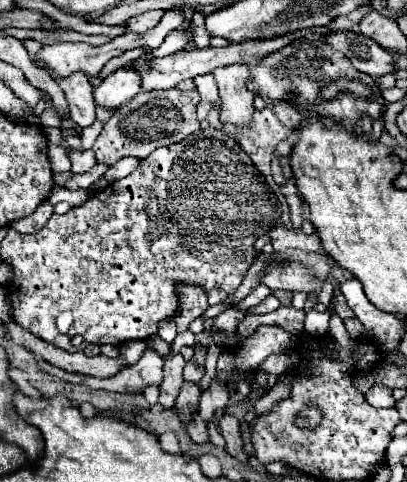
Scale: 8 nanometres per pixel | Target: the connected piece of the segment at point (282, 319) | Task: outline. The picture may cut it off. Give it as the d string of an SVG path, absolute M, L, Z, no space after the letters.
M280 306L276 312L262 314L262 324L276 324L290 334L300 334L304 330L304 310L296 310L294 306Z

